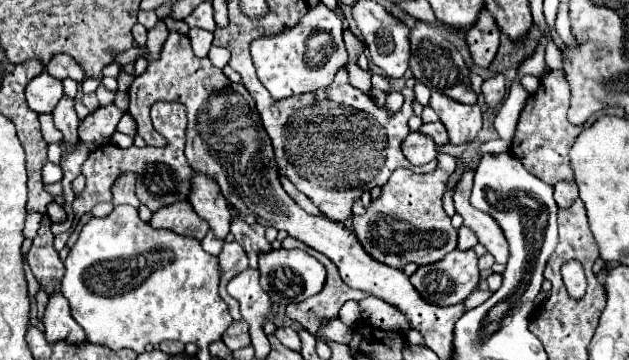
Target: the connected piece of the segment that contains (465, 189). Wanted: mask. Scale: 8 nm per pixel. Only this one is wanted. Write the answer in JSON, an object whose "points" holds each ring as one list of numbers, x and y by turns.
{"points":[[466,170,460,178,456,194,454,194,456,212,462,214,464,226,468,226,478,236,478,242,494,256,494,260,498,264,506,264,510,252,508,252,508,242,506,242,506,236,504,236,502,228,498,226,498,222,490,214,486,214,482,210,476,210,470,204,472,180,474,180,472,170]]}

